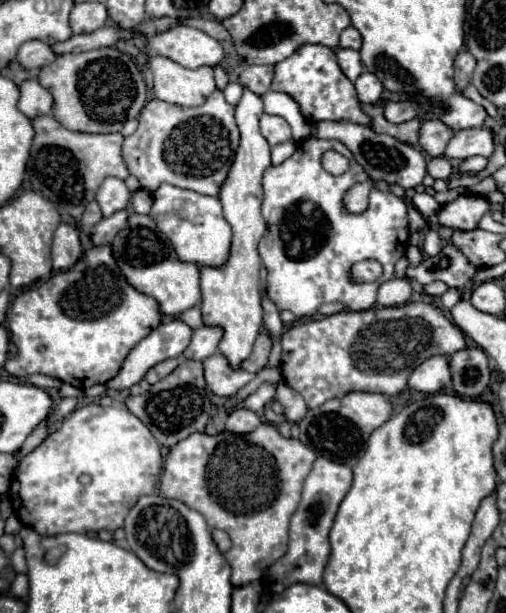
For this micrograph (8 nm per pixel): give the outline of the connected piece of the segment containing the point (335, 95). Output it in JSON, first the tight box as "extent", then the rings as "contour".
{"extent":[271,45,369,125],"contour":[[[301,45],[291,57],[275,65],[275,79],[271,89],[291,95],[299,103],[301,113],[311,123],[323,121],[323,119],[327,121],[347,119],[351,123],[369,125],[369,117],[359,109],[355,85],[339,69],[333,49],[325,45]]]}

